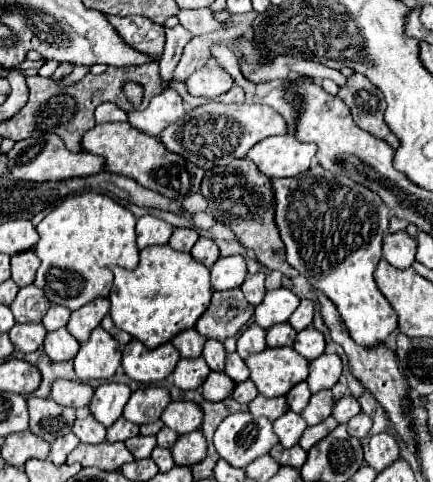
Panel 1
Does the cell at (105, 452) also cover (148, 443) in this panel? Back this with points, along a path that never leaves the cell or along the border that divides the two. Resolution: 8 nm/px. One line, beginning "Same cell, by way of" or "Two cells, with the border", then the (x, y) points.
Two cells, with the border (124, 442), (125, 446), (127, 447), (127, 450), (129, 450), (129, 452), (131, 452), (131, 454), (133, 454), (133, 456), (136, 459)

